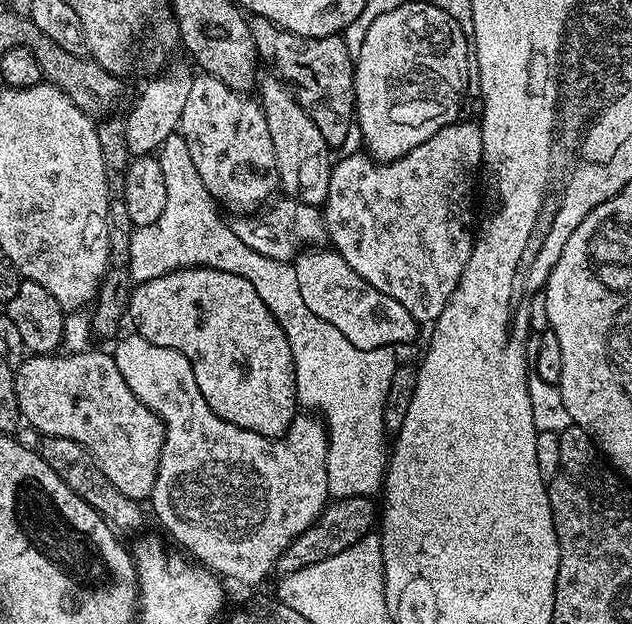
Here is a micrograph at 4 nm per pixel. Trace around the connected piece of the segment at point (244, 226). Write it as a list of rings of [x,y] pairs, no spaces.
[[[282,196],[271,201],[265,208],[235,218],[238,219],[233,219],[232,222],[234,234],[240,236],[240,240],[252,248],[252,252],[260,252],[260,256],[281,262],[293,263],[307,248],[321,247],[328,238],[325,225],[320,221],[319,207],[309,206],[295,198]]]

